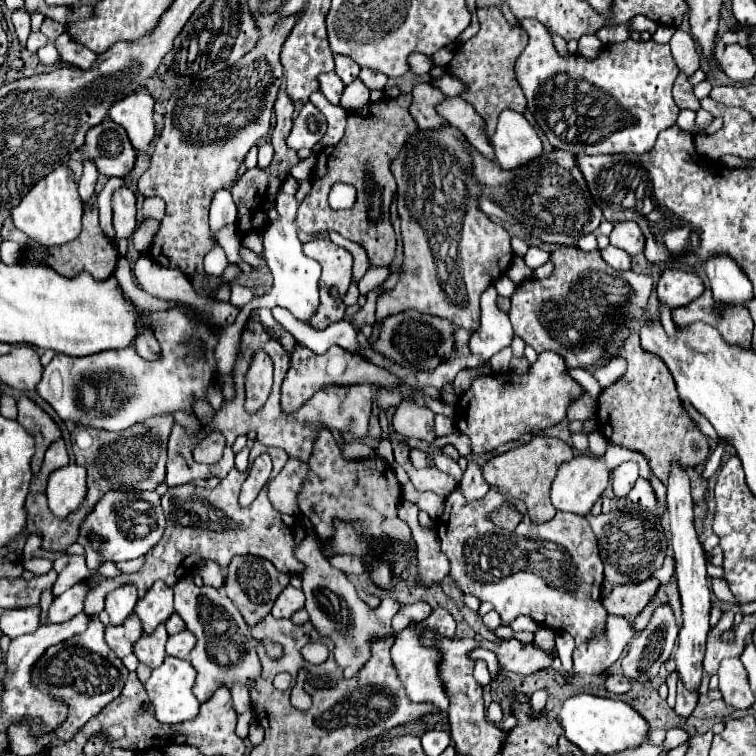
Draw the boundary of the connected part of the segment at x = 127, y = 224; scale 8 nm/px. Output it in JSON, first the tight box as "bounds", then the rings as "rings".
{"bounds":[112,188,136,240],"rings":[[[118,188],[112,194],[116,240],[130,238],[136,228],[136,196],[130,188]]]}

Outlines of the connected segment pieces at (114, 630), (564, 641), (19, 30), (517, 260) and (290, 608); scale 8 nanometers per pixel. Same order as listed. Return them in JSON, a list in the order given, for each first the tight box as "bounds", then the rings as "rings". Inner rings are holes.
[{"bounds":[106,614,142,658],"rings":[[[130,614],[124,624],[106,628],[106,642],[116,652],[118,658],[132,654],[132,644],[142,636],[142,624],[136,614]]]},{"bounds":[556,632,575,675],"rings":[[[566,632],[556,634],[556,649],[562,663],[562,669],[572,675],[574,674],[574,672],[572,672],[572,652],[575,646],[574,638],[570,634]]]},{"bounds":[12,10,30,46],"rings":[[[14,10],[12,12],[12,24],[14,24],[14,30],[16,30],[16,36],[20,40],[22,46],[26,46],[26,38],[30,34],[30,14],[26,10]]]},{"bounds":[506,256,532,284],"rings":[[[514,256],[514,260],[512,260],[506,276],[508,276],[514,284],[520,284],[520,282],[524,282],[524,280],[528,280],[528,278],[532,276],[532,270],[524,264],[524,260],[522,260],[520,256]]]},{"bounds":[272,586,304,618],"rings":[[[286,586],[272,606],[272,616],[274,618],[292,618],[292,614],[302,608],[304,608],[304,592],[298,588]]]}]

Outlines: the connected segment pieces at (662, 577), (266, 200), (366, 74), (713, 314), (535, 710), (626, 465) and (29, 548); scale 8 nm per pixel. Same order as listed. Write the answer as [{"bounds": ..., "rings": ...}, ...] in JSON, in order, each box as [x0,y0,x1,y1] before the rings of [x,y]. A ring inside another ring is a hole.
[{"bounds":[652,556,674,584],"rings":[[[666,556],[664,558],[664,566],[660,566],[660,570],[652,572],[652,578],[656,578],[656,580],[660,580],[660,582],[666,584],[666,580],[670,580],[672,574],[674,574],[674,558]]]},{"bounds":[232,88,300,232],"rings":[[[280,88],[280,94],[274,102],[274,114],[276,114],[276,126],[272,130],[272,146],[274,146],[274,158],[270,162],[268,168],[260,170],[260,168],[252,168],[252,170],[246,170],[244,176],[238,180],[238,184],[232,188],[232,198],[238,206],[238,228],[240,232],[252,232],[252,230],[262,230],[266,224],[268,224],[268,210],[274,206],[276,202],[276,196],[278,196],[278,190],[280,190],[280,184],[284,182],[284,178],[290,174],[290,168],[294,164],[300,162],[298,154],[294,150],[290,150],[286,146],[286,136],[292,128],[292,112],[294,112],[294,106],[292,106],[292,100],[288,98],[286,90]]]},{"bounds":[358,68,388,90],"rings":[[[362,68],[358,78],[368,86],[368,90],[382,90],[386,86],[386,82],[388,82],[386,74],[380,74],[380,72],[372,70],[372,68]]]},{"bounds":[672,290,754,348],"rings":[[[706,290],[692,304],[674,308],[672,318],[678,326],[706,322],[714,326],[718,332],[722,332],[722,338],[728,344],[738,344],[742,348],[750,348],[752,344],[754,322],[746,306],[726,306],[722,302],[716,302],[710,290]]]},{"bounds":[528,690,548,716],"rings":[[[538,690],[530,696],[528,704],[530,704],[530,716],[538,716],[542,712],[542,708],[546,706],[546,700],[548,700],[548,692],[546,690]]]},{"bounds":[612,462,638,498],"rings":[[[622,462],[612,472],[612,488],[616,498],[626,498],[626,494],[632,490],[634,482],[638,480],[638,464],[636,462]]]},{"bounds":[22,532,42,560],"rings":[[[40,532],[30,534],[30,536],[26,538],[26,544],[24,544],[24,552],[22,552],[22,556],[24,556],[26,560],[32,558],[32,554],[40,548],[40,544],[42,544],[42,534],[40,534]]]}]

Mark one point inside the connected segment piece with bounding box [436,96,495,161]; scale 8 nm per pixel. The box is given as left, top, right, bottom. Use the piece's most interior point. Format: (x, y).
(455, 111)

